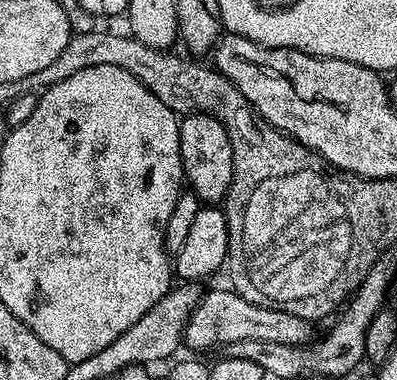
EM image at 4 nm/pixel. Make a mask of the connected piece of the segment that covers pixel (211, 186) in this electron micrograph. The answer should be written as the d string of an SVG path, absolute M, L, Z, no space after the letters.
M194 112L191 116L181 117L178 133L182 175L189 191L193 192L203 205L221 205L234 177L234 142L228 138L228 130L224 130L224 126L216 122L216 118Z

